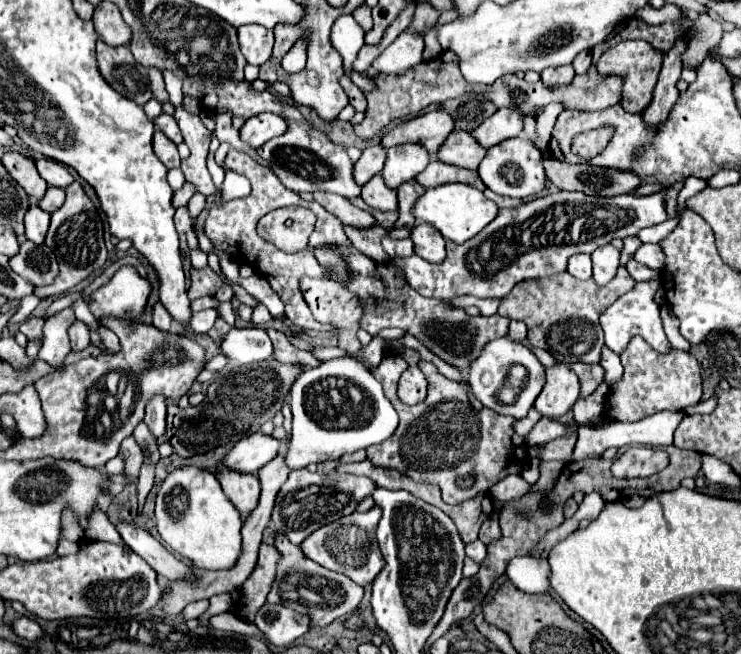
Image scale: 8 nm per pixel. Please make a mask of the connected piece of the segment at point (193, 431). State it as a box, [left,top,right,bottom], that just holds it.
[167,358,305,458]

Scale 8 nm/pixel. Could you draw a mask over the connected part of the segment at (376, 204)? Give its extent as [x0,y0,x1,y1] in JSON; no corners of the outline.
[361,174,397,212]

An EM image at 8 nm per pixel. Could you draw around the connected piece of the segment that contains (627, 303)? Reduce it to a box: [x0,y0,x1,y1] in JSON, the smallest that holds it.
[601,280,673,356]

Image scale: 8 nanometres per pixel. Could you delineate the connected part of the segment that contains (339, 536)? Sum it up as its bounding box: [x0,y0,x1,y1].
[301,506,383,586]

